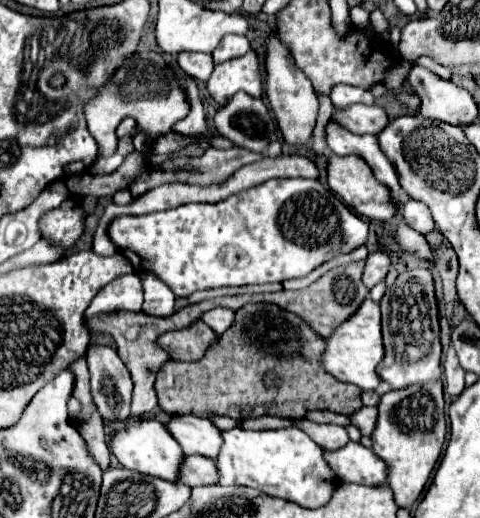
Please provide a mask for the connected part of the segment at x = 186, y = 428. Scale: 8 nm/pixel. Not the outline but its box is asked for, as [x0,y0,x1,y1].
[167,418,223,460]

